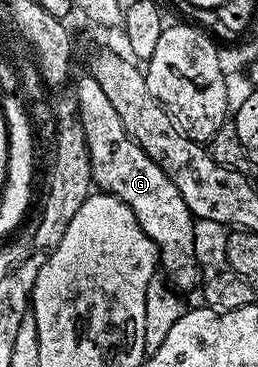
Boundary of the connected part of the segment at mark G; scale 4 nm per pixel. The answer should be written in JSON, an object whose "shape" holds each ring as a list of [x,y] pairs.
{"shape":[[[86,74],[75,82],[74,96],[78,99],[78,121],[84,130],[88,146],[93,187],[99,193],[120,198],[120,202],[124,202],[124,206],[136,214],[136,222],[140,222],[144,234],[148,234],[148,238],[152,238],[158,248],[161,271],[179,293],[187,294],[194,287],[195,291],[200,284],[198,248],[194,245],[196,217],[181,197],[180,190],[173,185],[168,174],[131,138],[128,130],[124,130],[120,114],[116,114],[112,102],[108,102],[104,90],[100,90],[100,82],[96,82],[93,74]]]}

